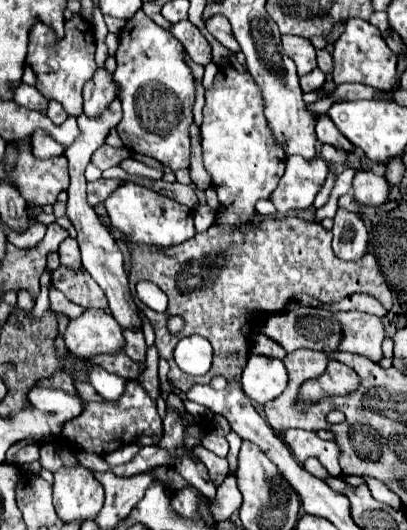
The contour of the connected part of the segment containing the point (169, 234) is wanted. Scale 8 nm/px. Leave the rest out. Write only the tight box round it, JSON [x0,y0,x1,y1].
[104,182,196,248]

